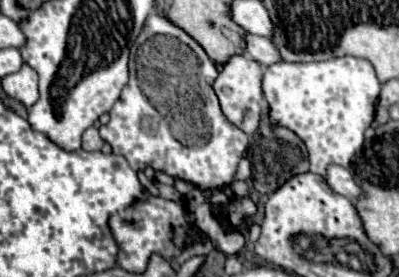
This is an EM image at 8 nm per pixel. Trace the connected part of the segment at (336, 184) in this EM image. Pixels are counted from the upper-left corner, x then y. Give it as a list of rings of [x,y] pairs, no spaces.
[[[328,165],[326,181],[336,193],[340,193],[340,195],[344,195],[348,199],[358,199],[362,195],[362,189],[354,183],[350,171],[340,167],[340,165]]]

